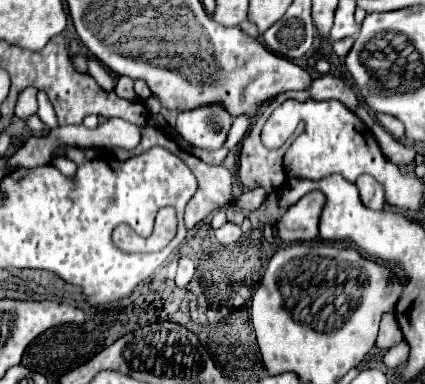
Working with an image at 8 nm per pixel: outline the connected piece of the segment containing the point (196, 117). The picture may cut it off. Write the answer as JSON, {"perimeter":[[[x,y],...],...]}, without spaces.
{"perimeter":[[[205,106],[177,116],[175,130],[191,146],[199,148],[221,148],[233,118],[221,106]]]}

